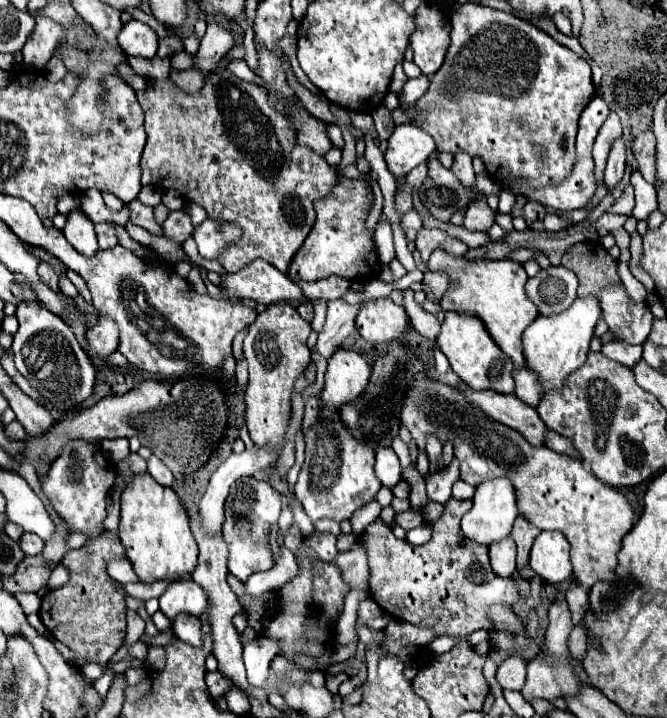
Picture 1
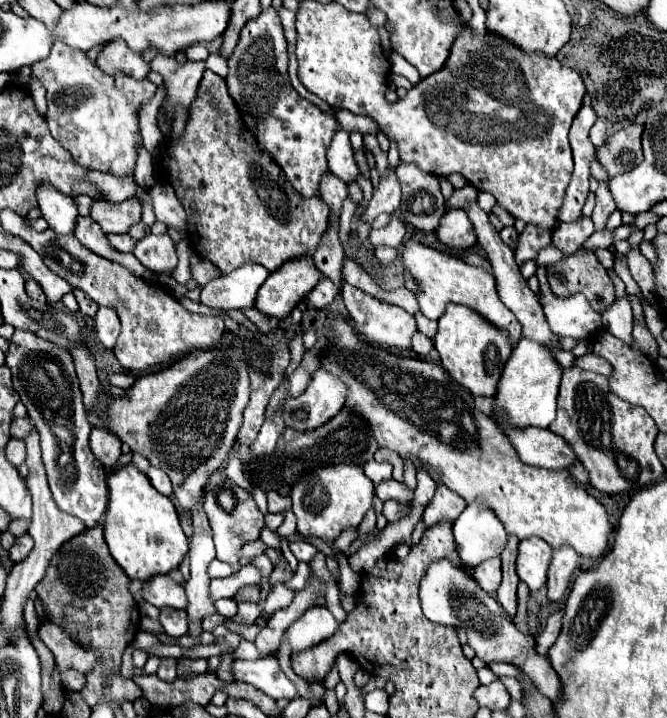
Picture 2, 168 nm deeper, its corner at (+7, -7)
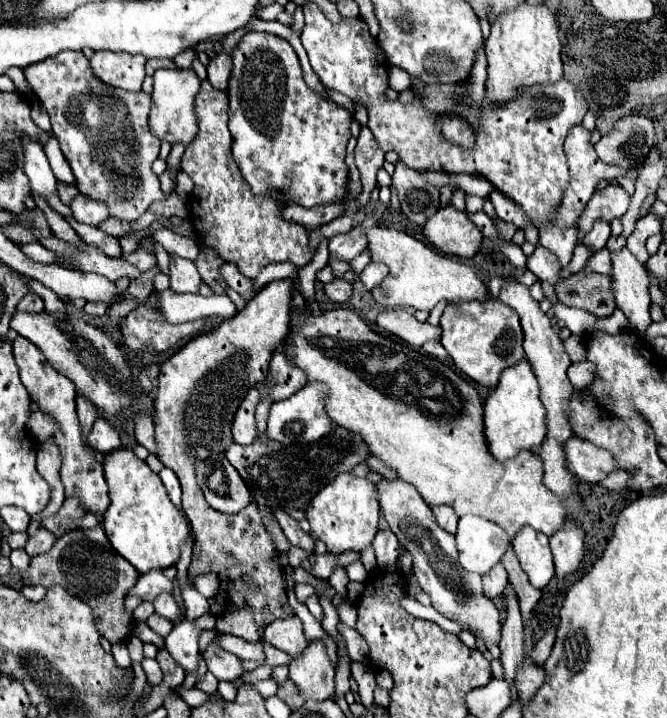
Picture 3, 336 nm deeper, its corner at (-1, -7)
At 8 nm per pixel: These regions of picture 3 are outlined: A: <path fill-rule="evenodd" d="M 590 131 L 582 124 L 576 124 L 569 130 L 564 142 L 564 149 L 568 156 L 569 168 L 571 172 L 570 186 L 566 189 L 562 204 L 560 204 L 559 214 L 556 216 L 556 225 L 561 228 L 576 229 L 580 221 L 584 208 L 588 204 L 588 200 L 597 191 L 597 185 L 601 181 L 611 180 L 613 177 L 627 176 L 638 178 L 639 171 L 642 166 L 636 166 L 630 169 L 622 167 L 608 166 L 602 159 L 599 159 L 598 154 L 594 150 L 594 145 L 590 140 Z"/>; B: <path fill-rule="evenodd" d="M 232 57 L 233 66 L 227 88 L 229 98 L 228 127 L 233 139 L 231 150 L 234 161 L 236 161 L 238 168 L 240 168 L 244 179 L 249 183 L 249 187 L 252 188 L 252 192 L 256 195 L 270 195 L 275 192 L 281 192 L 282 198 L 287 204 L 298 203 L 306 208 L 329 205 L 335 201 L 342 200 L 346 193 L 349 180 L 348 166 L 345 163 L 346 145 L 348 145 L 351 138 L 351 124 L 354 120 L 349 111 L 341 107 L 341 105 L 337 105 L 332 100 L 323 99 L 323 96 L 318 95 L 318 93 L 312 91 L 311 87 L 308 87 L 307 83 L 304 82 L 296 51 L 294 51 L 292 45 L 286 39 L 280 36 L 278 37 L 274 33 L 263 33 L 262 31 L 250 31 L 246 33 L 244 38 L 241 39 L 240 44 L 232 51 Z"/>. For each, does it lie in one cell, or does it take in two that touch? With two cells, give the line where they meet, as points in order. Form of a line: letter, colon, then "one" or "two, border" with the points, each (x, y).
A: one
B: one

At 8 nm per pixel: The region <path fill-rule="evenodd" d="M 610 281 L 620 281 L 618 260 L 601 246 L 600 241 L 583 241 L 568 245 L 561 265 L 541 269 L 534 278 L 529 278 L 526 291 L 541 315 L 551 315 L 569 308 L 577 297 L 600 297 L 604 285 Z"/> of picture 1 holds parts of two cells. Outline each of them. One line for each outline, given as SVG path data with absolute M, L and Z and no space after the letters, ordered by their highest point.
M583 241L568 245L561 266L575 273L578 297L600 297L604 285L620 281L618 260L613 258L600 241Z
M552 265L547 269L541 269L534 278L529 278L526 284L526 291L532 302L537 305L541 315L551 315L569 308L578 297L578 279L573 271L561 265Z

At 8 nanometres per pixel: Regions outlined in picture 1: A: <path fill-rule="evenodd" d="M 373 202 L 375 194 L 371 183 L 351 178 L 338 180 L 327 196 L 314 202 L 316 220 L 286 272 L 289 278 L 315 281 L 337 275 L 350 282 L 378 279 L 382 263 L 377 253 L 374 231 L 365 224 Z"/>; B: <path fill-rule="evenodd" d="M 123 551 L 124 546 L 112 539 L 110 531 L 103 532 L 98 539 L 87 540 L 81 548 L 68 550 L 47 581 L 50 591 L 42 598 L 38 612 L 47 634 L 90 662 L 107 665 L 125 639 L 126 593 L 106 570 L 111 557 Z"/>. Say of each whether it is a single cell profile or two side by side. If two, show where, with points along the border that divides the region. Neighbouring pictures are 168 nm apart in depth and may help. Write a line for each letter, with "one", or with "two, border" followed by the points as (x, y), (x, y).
A: one
B: two, border (60, 563), (69, 571), (69, 578), (62, 586), (50, 590)

